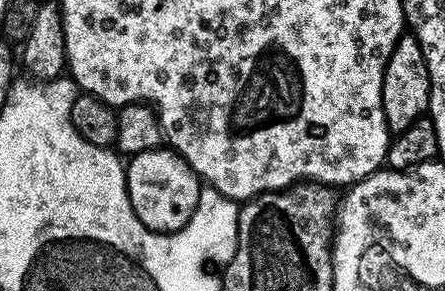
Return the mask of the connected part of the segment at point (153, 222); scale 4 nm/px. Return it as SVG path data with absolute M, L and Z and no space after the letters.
M161 147L131 154L126 165L126 172L128 175L128 198L132 204L134 215L138 215L140 222L151 233L176 233L186 227L186 223L192 218L198 207L202 182L196 176L196 172L177 153L167 147Z

